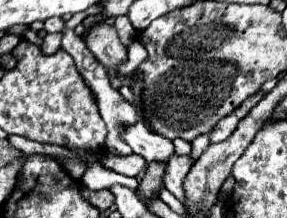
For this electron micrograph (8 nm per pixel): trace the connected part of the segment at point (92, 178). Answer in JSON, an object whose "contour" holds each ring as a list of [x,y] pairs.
{"contour":[[[100,161],[87,167],[81,181],[88,189],[93,191],[108,189],[115,184],[129,187],[132,190],[136,190],[138,187],[135,177],[127,177],[108,170]]]}

